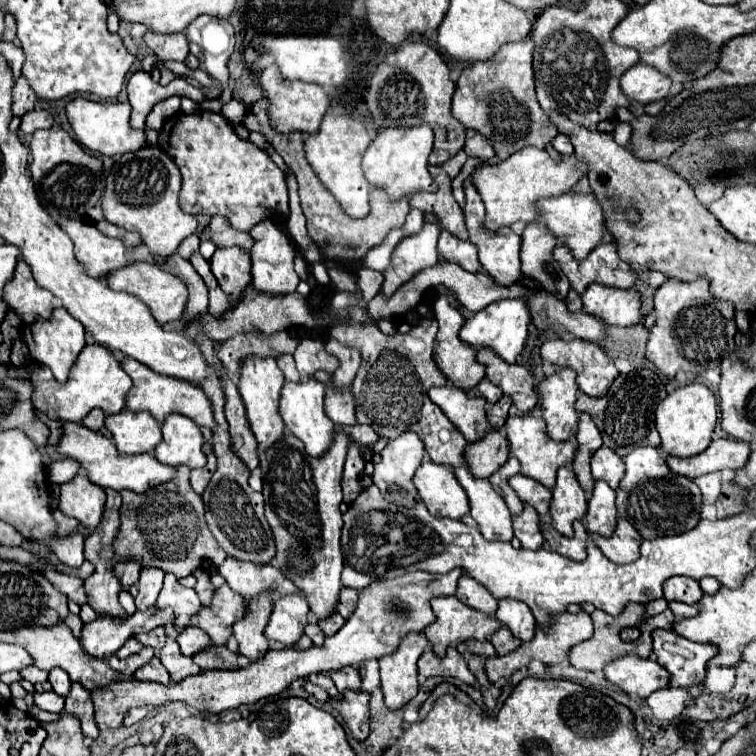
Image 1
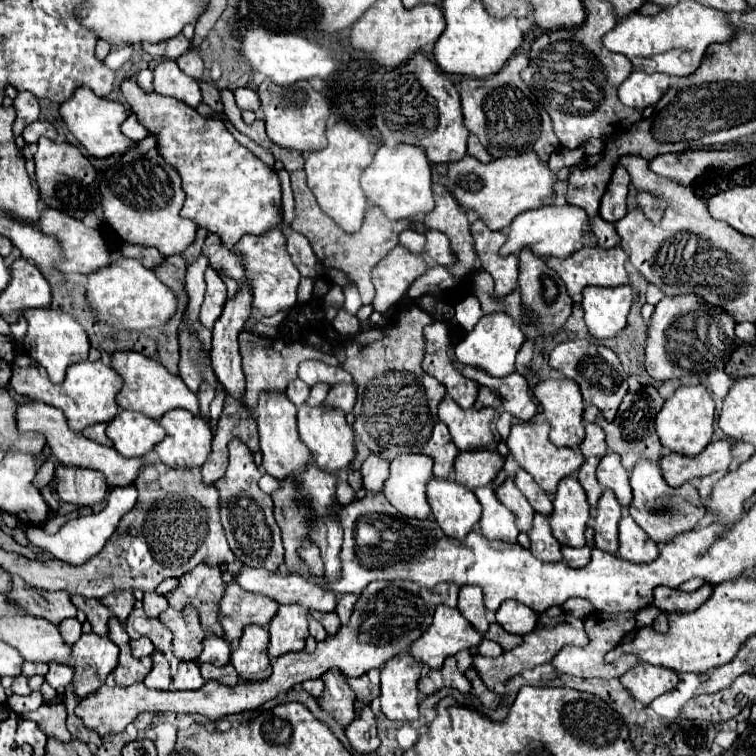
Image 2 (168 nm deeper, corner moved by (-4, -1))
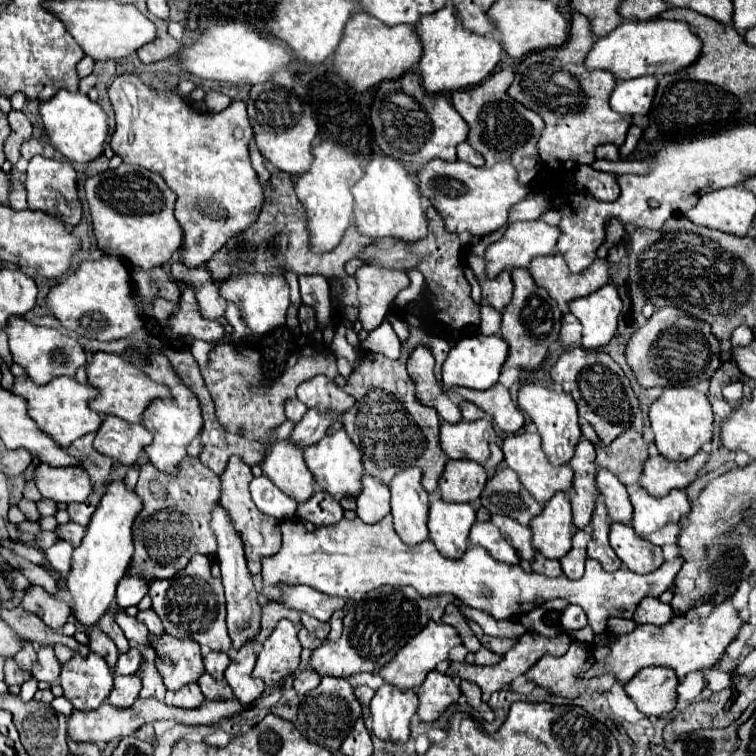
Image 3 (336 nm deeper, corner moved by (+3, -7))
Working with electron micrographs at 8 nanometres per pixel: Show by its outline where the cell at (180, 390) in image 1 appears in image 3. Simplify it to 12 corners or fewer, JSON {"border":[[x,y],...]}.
{"border":[[94,353],[88,383],[92,409],[142,423],[162,383],[114,353]]}

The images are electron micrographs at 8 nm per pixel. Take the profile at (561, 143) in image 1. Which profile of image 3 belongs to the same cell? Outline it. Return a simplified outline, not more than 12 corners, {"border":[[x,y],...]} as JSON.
{"border":[[616,145],[596,147],[596,159],[618,161]]}

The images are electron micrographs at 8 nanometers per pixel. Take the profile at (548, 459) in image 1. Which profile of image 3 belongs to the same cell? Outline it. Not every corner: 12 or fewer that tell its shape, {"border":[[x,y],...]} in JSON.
{"border":[[514,433],[504,461],[544,505],[572,487],[570,465],[554,467],[538,433]]}

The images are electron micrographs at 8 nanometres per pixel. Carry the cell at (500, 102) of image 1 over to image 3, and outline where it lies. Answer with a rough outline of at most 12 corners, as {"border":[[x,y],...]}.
{"border":[[514,71],[454,91],[486,167],[540,167],[540,115],[506,93]]}

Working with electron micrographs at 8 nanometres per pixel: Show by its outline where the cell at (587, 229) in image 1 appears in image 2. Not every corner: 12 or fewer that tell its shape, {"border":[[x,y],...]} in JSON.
{"border":[[545,205],[515,217],[499,255],[569,257],[587,215]]}

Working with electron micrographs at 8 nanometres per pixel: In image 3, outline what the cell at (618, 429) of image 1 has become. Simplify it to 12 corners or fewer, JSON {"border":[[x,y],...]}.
{"border":[[588,423],[580,429],[600,455],[598,465],[624,485],[638,483],[648,443],[630,427],[604,445]]}

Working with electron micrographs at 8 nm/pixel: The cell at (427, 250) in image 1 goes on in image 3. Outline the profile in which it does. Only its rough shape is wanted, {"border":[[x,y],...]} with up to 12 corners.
{"border":[[380,265],[356,271],[360,321],[376,329],[396,295],[404,271]]}

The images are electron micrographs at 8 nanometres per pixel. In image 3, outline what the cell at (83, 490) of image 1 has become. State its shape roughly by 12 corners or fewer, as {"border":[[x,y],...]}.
{"border":[[38,465],[36,487],[56,503],[84,503],[82,467]]}

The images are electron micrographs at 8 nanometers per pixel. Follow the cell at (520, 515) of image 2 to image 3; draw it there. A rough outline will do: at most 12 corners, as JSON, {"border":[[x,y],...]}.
{"border":[[508,515],[490,519],[528,561],[534,557],[532,529]]}

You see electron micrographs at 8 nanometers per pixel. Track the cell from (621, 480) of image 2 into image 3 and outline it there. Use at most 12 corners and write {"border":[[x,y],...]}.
{"border":[[600,469],[596,485],[610,519],[628,523],[632,503],[626,487],[608,469]]}

